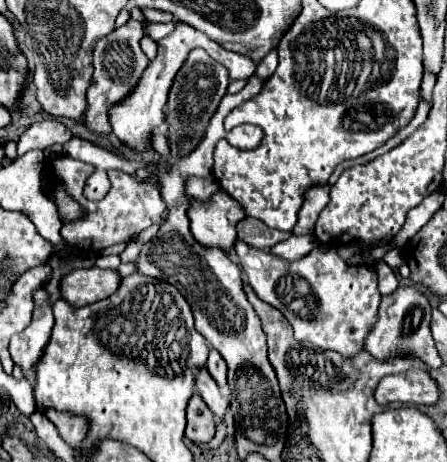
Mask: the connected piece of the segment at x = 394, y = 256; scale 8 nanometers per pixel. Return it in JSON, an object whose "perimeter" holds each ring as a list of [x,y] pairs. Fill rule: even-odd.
{"perimeter":[[[391,249],[391,251],[387,251],[385,257],[383,257],[383,261],[385,261],[389,267],[393,267],[393,269],[401,267],[401,265],[403,265],[403,253],[401,253],[401,249]]]}

